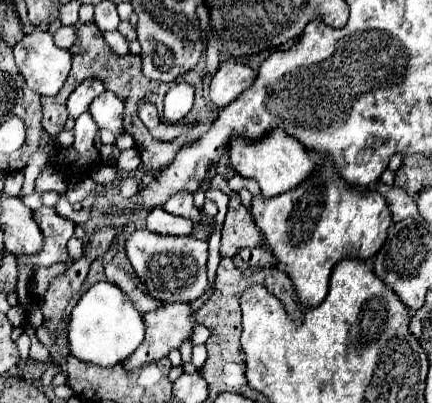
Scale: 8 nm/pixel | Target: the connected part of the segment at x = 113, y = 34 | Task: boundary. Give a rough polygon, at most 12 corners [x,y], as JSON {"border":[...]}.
{"border":[[119,31],[105,33],[109,43],[117,55],[127,55],[129,45]]}

